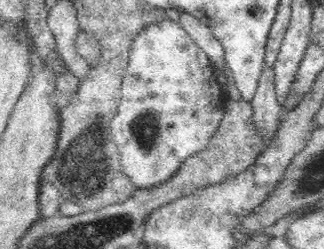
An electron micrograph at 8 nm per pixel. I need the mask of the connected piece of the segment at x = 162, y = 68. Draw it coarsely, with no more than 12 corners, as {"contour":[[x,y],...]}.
{"contour":[[169,18],[133,40],[110,123],[143,189],[206,150],[226,108]]}

